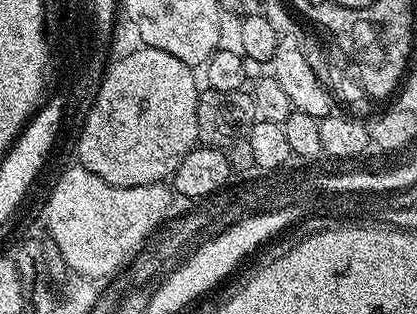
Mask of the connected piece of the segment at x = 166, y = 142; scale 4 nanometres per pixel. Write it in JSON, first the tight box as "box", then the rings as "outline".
{"box":[77,47,201,187],"outline":[[[137,47],[110,64],[97,97],[90,100],[87,120],[82,120],[77,131],[78,166],[118,187],[170,180],[177,165],[199,143],[197,101],[201,87],[195,84],[196,72],[161,49]]]}

